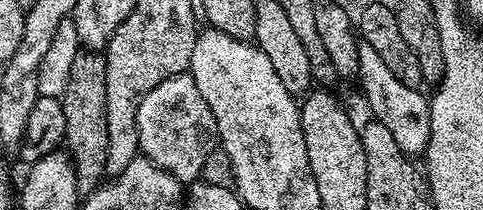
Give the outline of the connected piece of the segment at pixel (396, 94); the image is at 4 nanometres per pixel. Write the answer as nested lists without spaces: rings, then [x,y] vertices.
[[[364,40],[358,42],[358,75],[357,84],[362,84],[362,89],[366,92],[366,105],[371,109],[373,120],[382,121],[384,127],[388,127],[388,132],[396,139],[400,151],[404,151],[410,157],[418,159],[425,154],[427,141],[429,139],[429,113],[430,102],[427,94],[422,94],[421,88],[413,89],[404,87],[392,71],[388,71],[384,59],[376,55],[372,47]]]

